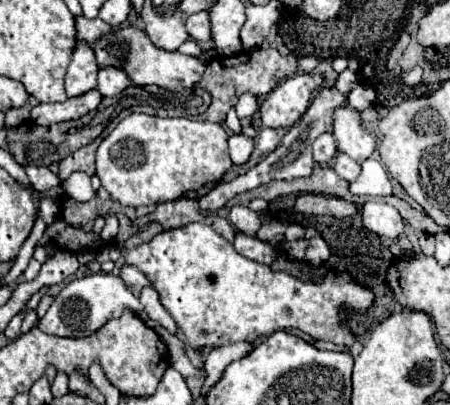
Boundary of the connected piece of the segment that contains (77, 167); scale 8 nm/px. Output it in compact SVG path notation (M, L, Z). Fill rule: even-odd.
M120 114L106 126L102 134L94 141L91 141L89 145L85 145L85 147L81 147L81 149L77 149L75 153L67 155L67 157L59 163L59 169L61 169L61 171L59 171L59 177L61 177L61 181L65 181L65 179L67 179L71 173L75 173L75 171L85 171L85 173L89 173L89 175L95 173L95 151L97 151L97 145L100 145L101 141L113 131L116 126L115 121L120 121Z

